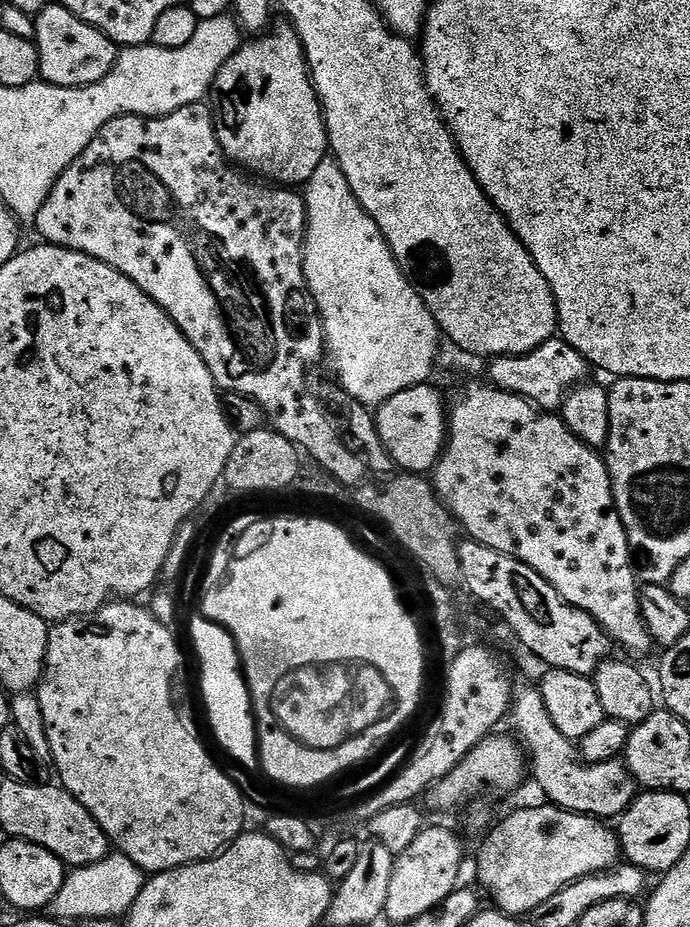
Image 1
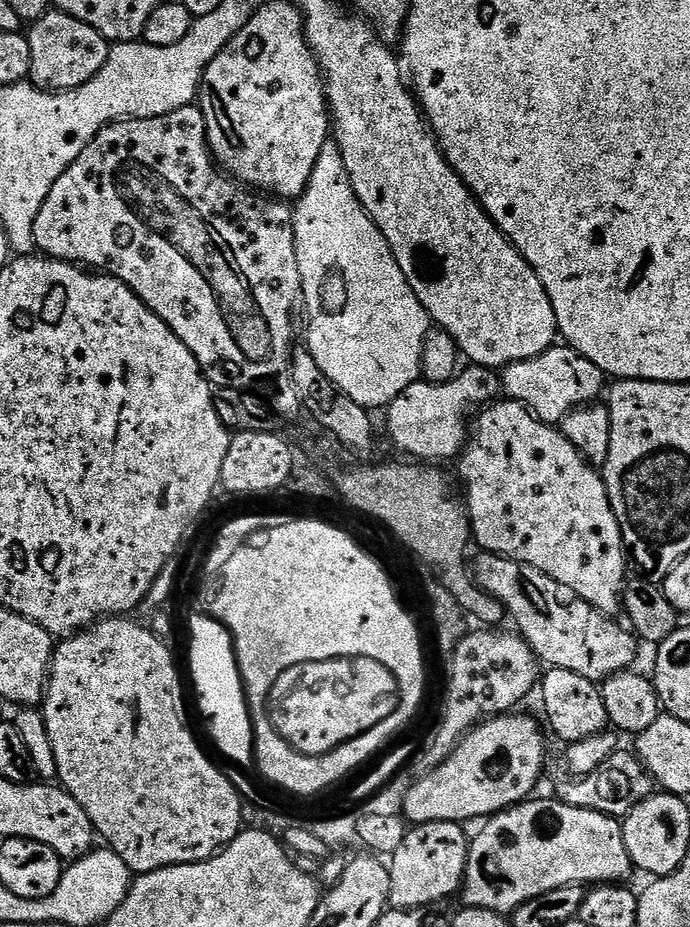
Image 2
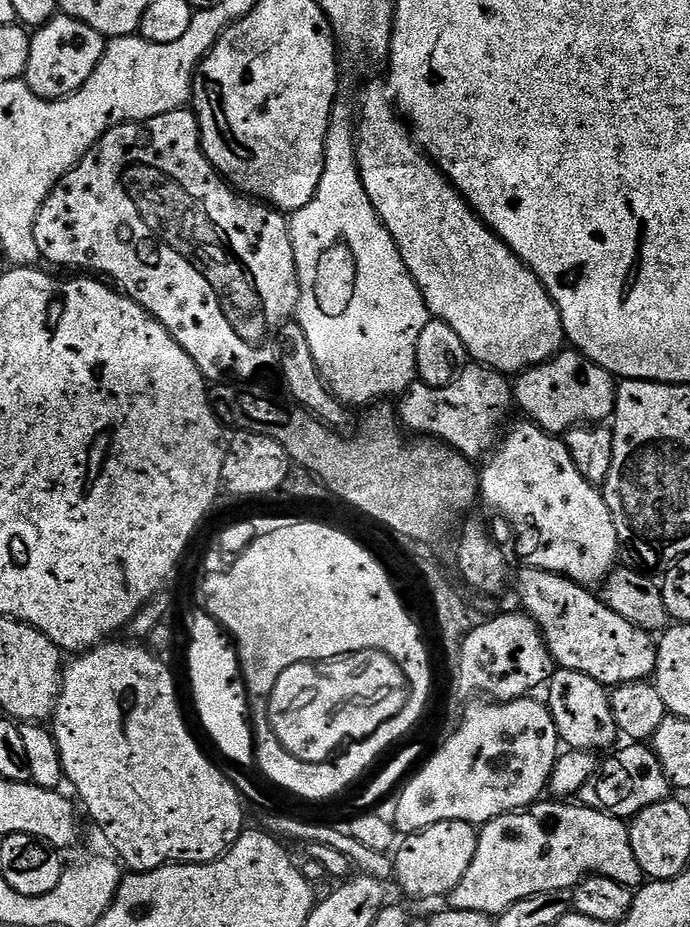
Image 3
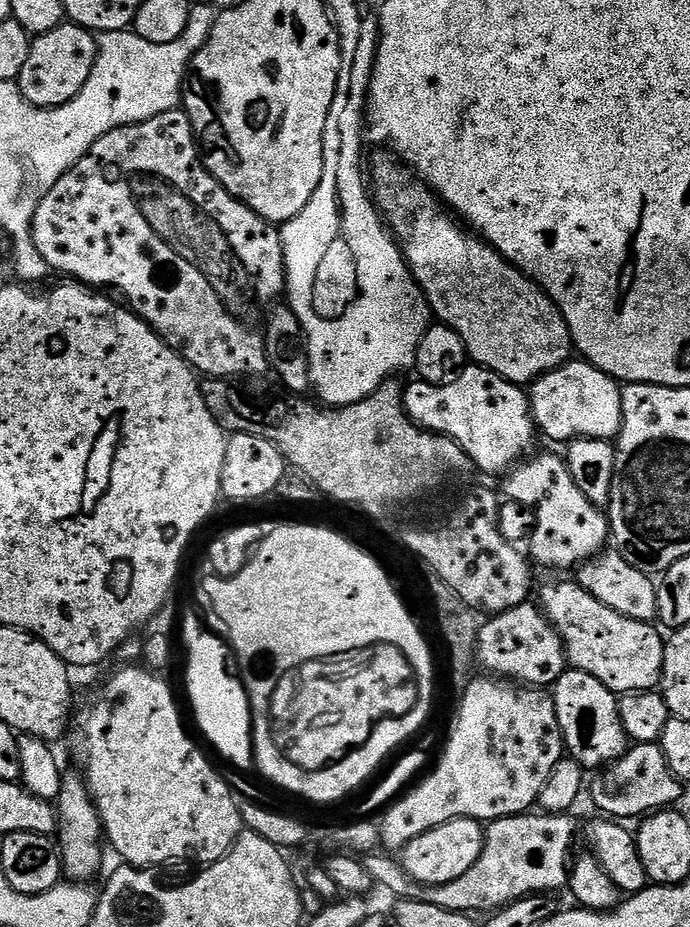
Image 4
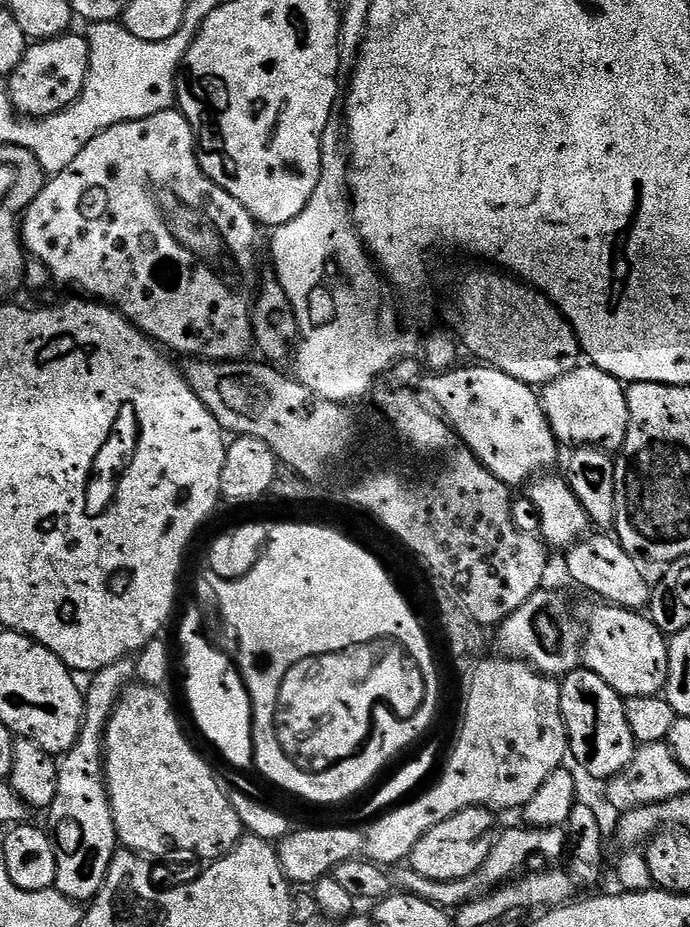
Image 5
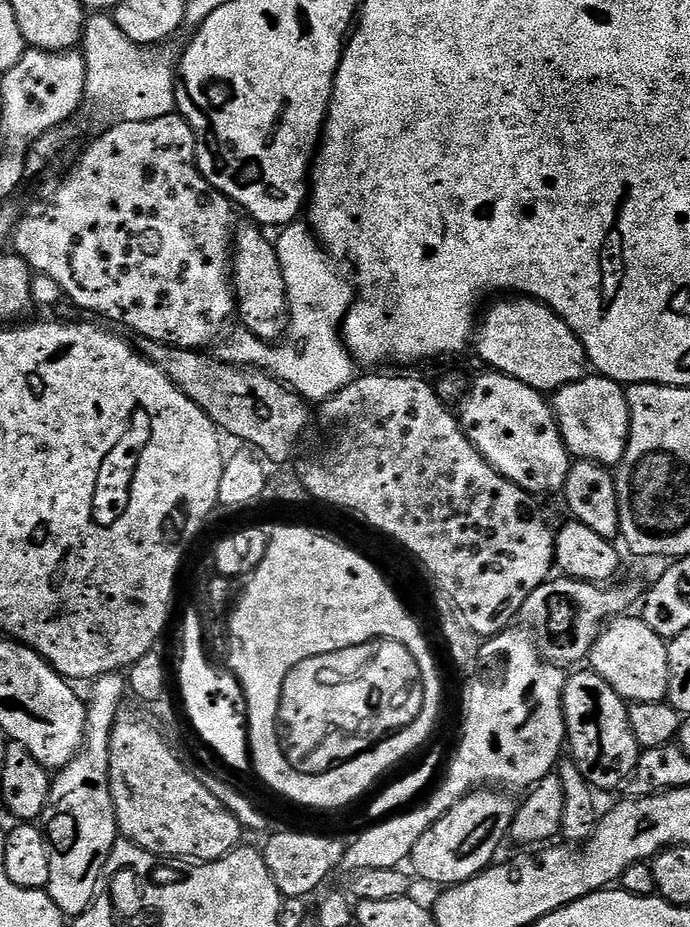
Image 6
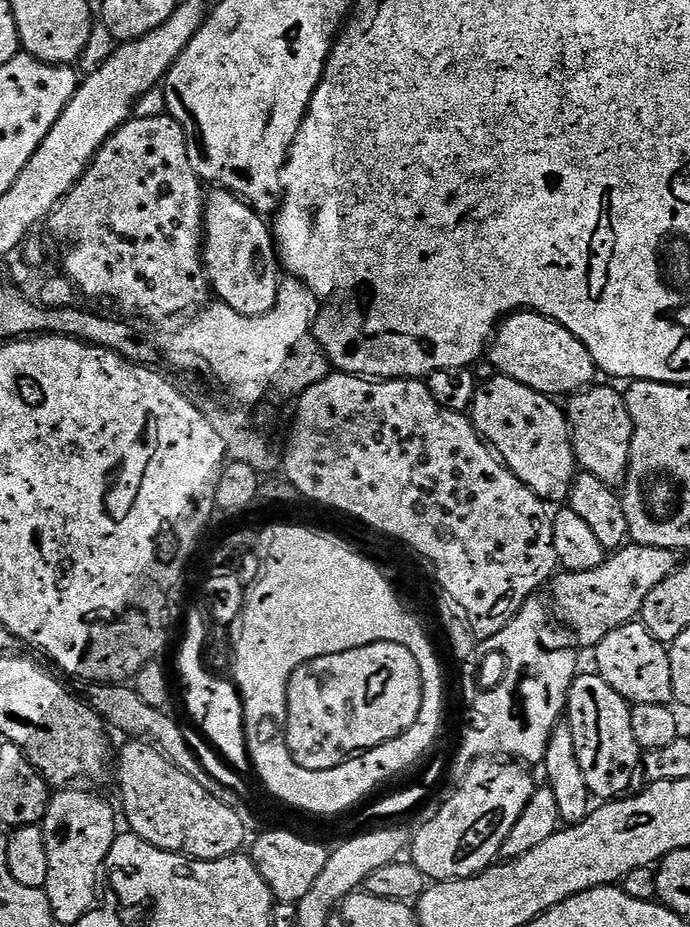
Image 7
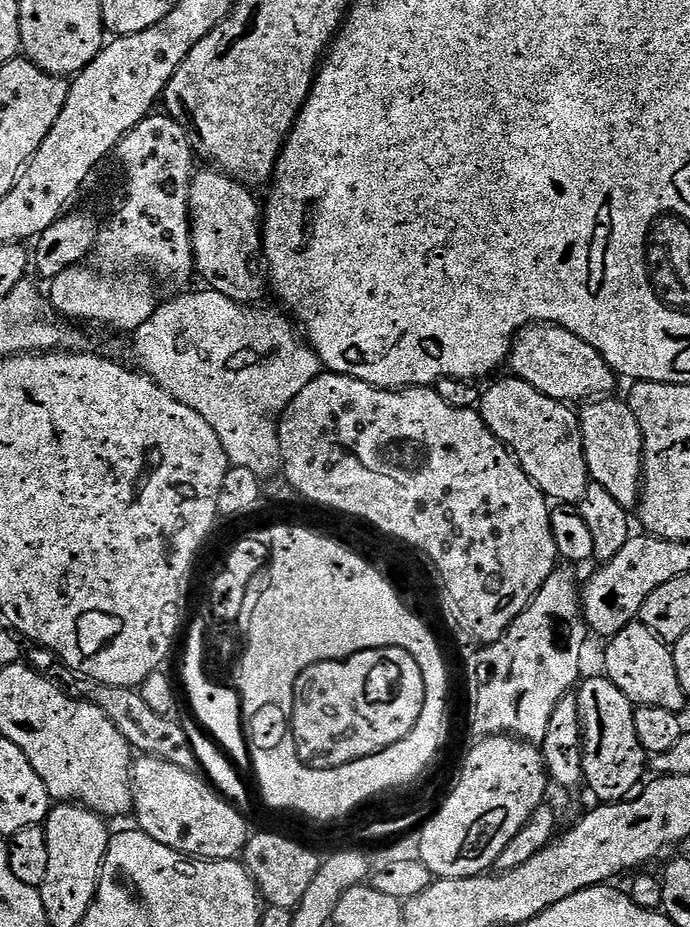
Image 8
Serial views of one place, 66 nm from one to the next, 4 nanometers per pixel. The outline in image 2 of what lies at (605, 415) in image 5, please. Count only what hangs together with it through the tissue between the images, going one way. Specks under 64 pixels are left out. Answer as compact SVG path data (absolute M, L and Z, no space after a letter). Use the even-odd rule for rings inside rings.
M557 342L534 358L507 364L502 369L500 387L507 399L516 400L529 408L542 423L556 426L568 412L599 401L605 391L604 380L606 381L606 374L594 366L590 358L563 342Z

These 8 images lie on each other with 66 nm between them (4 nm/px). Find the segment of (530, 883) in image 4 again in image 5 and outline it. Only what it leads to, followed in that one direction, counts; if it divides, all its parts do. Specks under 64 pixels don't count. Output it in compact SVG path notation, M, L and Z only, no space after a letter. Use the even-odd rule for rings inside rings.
M519 826L520 828L508 828L499 833L486 862L472 876L467 876L461 880L431 880L422 878L407 863L401 862L391 869L393 885L399 891L409 892L412 896L422 898L426 902L436 904L445 910L454 910L467 900L476 899L478 894L491 892L493 888L499 888L500 885L509 883L513 878L519 877L521 873L529 867L528 859L531 856L545 856L548 860L556 860L565 855L566 852L566 832L564 828L529 828Z

